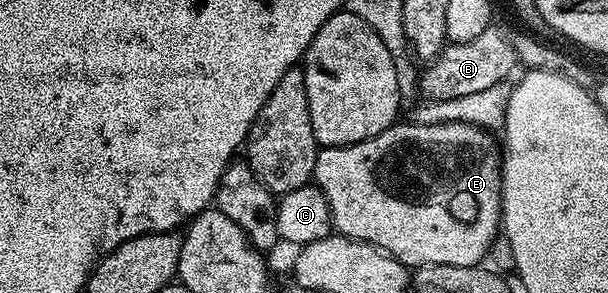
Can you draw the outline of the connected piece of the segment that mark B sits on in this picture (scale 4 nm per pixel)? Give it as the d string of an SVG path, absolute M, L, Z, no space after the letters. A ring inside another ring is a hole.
M491 28L480 32L480 36L476 36L476 40L471 42L456 42L443 46L438 57L427 65L430 67L421 71L420 90L427 99L436 101L471 95L472 92L481 92L498 82L507 81L514 66L518 65L518 54L514 50L513 41L509 37L506 39L497 28Z

